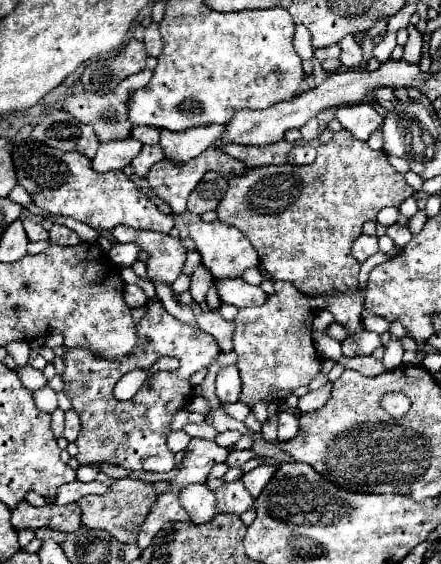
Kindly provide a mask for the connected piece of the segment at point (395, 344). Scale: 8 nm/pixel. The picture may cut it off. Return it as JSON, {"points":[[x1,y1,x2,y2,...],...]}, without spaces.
{"points":[[391,340,387,346,385,346,385,356,383,356,383,366,387,368,387,370,393,370,393,368,399,368,403,362,401,362,401,358,403,358,403,346,401,346,401,342,399,340]]}

